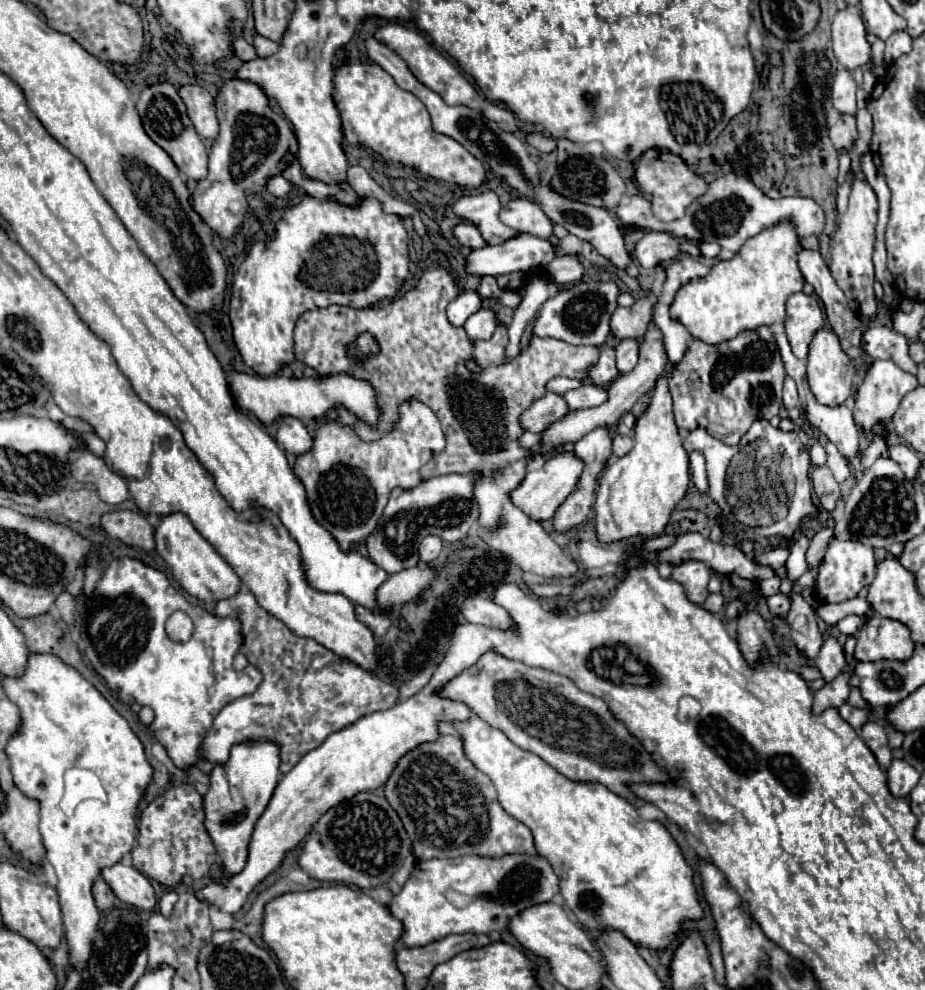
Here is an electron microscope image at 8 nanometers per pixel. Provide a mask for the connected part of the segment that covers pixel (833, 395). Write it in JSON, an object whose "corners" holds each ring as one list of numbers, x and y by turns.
{"corners":[[820,329,812,343,810,343,810,351,808,351,808,383,810,383,810,391,814,393,816,401,820,405,842,405,850,395,852,395,852,379,854,379,854,365,848,359,848,355,842,351,840,341,836,337,834,331,830,329]]}

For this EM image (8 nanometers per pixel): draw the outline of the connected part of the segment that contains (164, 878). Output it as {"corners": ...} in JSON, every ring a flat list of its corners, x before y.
{"corners":[[180,783,180,785,174,785,170,787,168,791,164,791,162,795,158,795,140,815,140,821,138,821,138,839,136,839,136,845,132,849,132,859,134,859,134,867,150,877,150,879,156,879,158,883,162,885,168,885,168,887,174,887,182,881,184,875,190,875,194,881,202,879,210,867,216,863,216,849,212,845,212,839,208,835,208,831,204,829,204,805,202,805,202,797,200,793,194,789,194,785,188,785,188,783]]}

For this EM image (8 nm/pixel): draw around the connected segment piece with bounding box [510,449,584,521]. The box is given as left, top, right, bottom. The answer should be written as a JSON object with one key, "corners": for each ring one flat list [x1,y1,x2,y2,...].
{"corners":[[560,449,560,451,552,453,550,459,544,459,538,465,532,465,528,469,524,481,520,483,520,487,516,487,510,493,510,497,512,497,514,505,518,505,522,511,526,511,528,517,532,517,536,521,550,519,554,515,554,511,558,509,558,505,576,489,576,483,578,483,582,471,584,471,582,459,578,459,574,453]]}

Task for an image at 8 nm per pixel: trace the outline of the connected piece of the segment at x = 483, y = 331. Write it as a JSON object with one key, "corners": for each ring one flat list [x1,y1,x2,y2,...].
{"corners":[[480,309,472,317,468,317,464,329,466,329,466,333,468,333,468,337,472,341,480,341,480,339,490,339,492,337,496,323,498,323,496,311,492,311,492,309]]}

